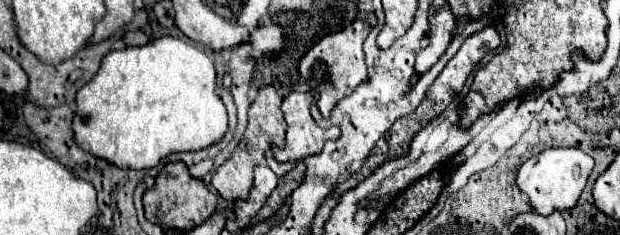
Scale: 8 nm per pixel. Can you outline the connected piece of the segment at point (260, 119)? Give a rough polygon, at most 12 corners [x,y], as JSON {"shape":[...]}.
{"shape":[[272,85],[248,109],[242,141],[212,175],[224,199],[246,199],[256,165],[284,145]]}

